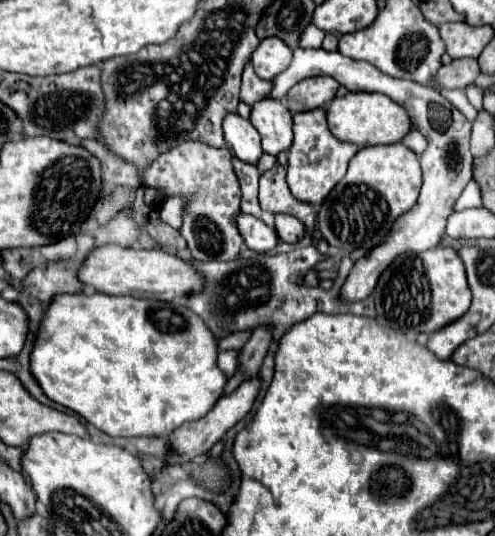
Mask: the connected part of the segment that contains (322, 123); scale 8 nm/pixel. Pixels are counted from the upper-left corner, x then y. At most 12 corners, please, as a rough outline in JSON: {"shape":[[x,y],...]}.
{"shape":[[326,110],[294,112],[288,186],[322,204],[356,144],[340,142]]}

